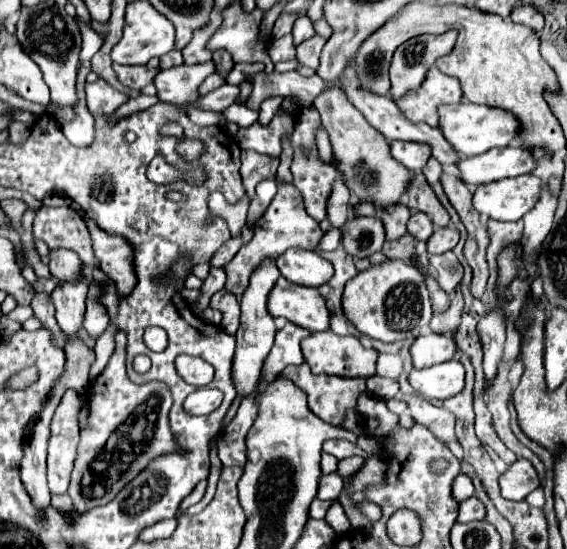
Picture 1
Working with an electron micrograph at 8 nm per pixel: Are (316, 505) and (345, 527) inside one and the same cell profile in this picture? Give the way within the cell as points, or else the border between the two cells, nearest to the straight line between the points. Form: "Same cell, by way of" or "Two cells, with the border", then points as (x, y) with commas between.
Two cells, with the border (324, 520), (325, 515), (327, 514), (327, 511), (329, 510), (329, 507), (332, 504)

